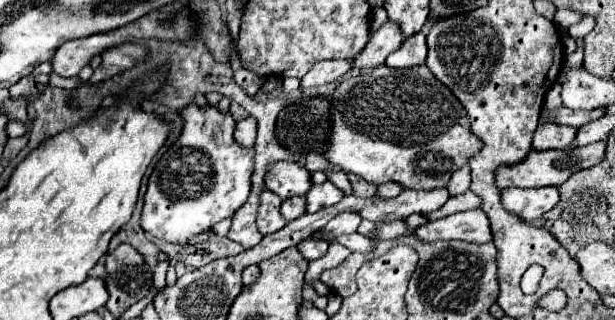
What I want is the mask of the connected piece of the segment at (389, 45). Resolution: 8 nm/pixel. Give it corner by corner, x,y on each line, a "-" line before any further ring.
386,21
372,37
370,41
366,43
364,51
358,55
358,59
354,61
354,67
356,69
362,69
362,67
376,67
376,65
382,65
386,61
386,55
390,55
390,51
398,49
400,43
404,41
404,35
402,35
402,29
392,23
392,21

